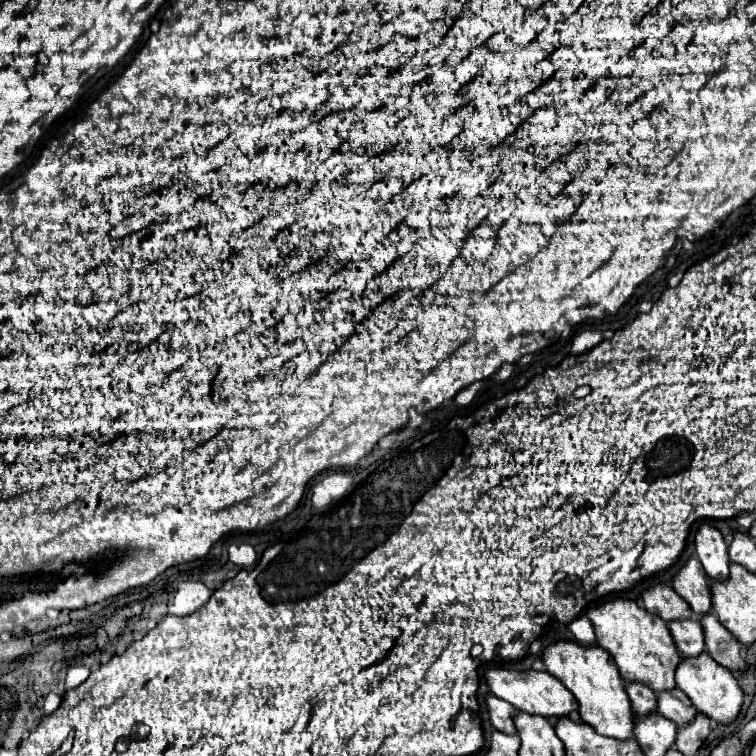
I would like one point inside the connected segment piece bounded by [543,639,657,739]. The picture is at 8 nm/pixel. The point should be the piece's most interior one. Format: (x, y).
(587, 671)

